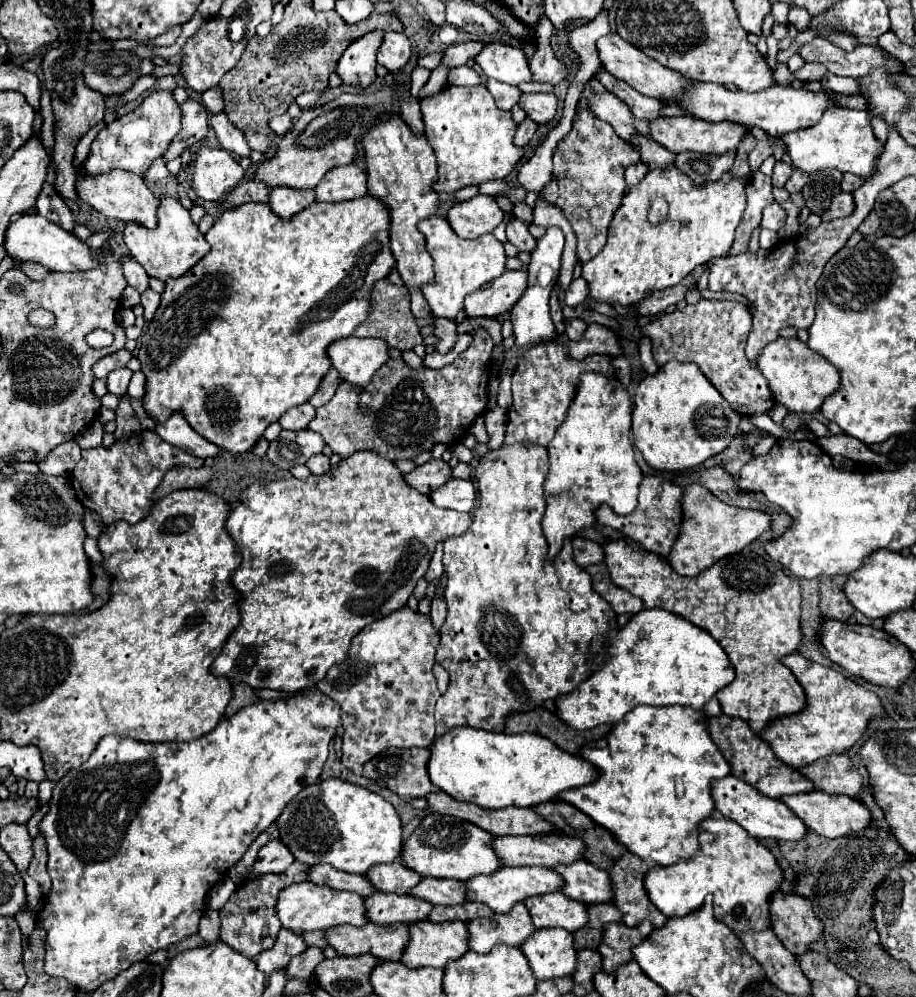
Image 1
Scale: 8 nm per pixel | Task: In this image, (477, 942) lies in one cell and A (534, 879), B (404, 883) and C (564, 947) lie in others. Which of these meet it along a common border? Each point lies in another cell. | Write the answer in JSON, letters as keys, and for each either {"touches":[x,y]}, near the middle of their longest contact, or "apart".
{"A":{"touches":[510,908]},"B":"apart","C":{"touches":[526,938]}}

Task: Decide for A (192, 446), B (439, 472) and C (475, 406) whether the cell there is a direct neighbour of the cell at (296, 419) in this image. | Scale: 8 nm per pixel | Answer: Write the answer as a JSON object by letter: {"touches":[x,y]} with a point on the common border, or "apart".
{"A":"apart","B":"apart","C":{"touches":[312,419]}}

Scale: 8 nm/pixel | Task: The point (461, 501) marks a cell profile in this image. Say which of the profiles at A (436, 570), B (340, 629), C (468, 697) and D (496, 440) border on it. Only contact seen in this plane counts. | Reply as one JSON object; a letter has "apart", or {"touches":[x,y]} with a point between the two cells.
{"A":"apart","B":{"touches":[446,508]},"C":{"touches":[477,497]},"D":"apart"}

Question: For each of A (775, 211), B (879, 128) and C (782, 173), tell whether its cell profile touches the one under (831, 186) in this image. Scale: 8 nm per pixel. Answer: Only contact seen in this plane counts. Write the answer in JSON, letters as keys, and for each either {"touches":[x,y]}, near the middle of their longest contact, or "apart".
{"A":"apart","B":"apart","C":"apart"}

